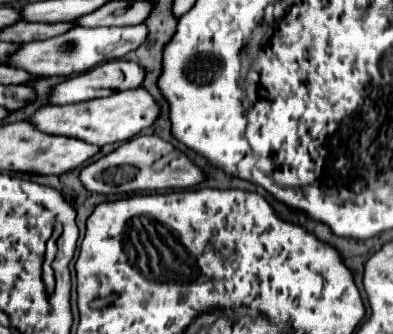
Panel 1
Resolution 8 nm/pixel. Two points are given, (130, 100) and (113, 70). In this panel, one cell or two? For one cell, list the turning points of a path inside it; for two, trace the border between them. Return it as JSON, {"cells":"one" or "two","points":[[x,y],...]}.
{"cells":"two","points":[[51,104],[67,105],[81,103],[91,101],[92,99],[104,98],[120,91],[139,89],[143,86]]}

